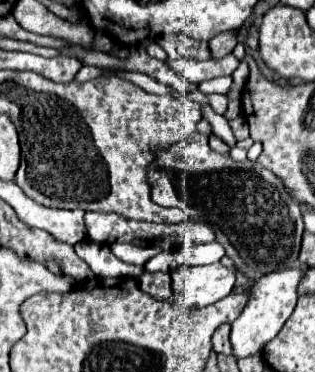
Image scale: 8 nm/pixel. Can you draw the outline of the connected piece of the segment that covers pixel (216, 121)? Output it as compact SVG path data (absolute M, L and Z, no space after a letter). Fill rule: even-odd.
M210 105L200 106L202 110L203 117L210 122L212 132L223 139L230 147L235 146L236 139L233 135L233 132L230 128L228 120L221 116L217 115Z

